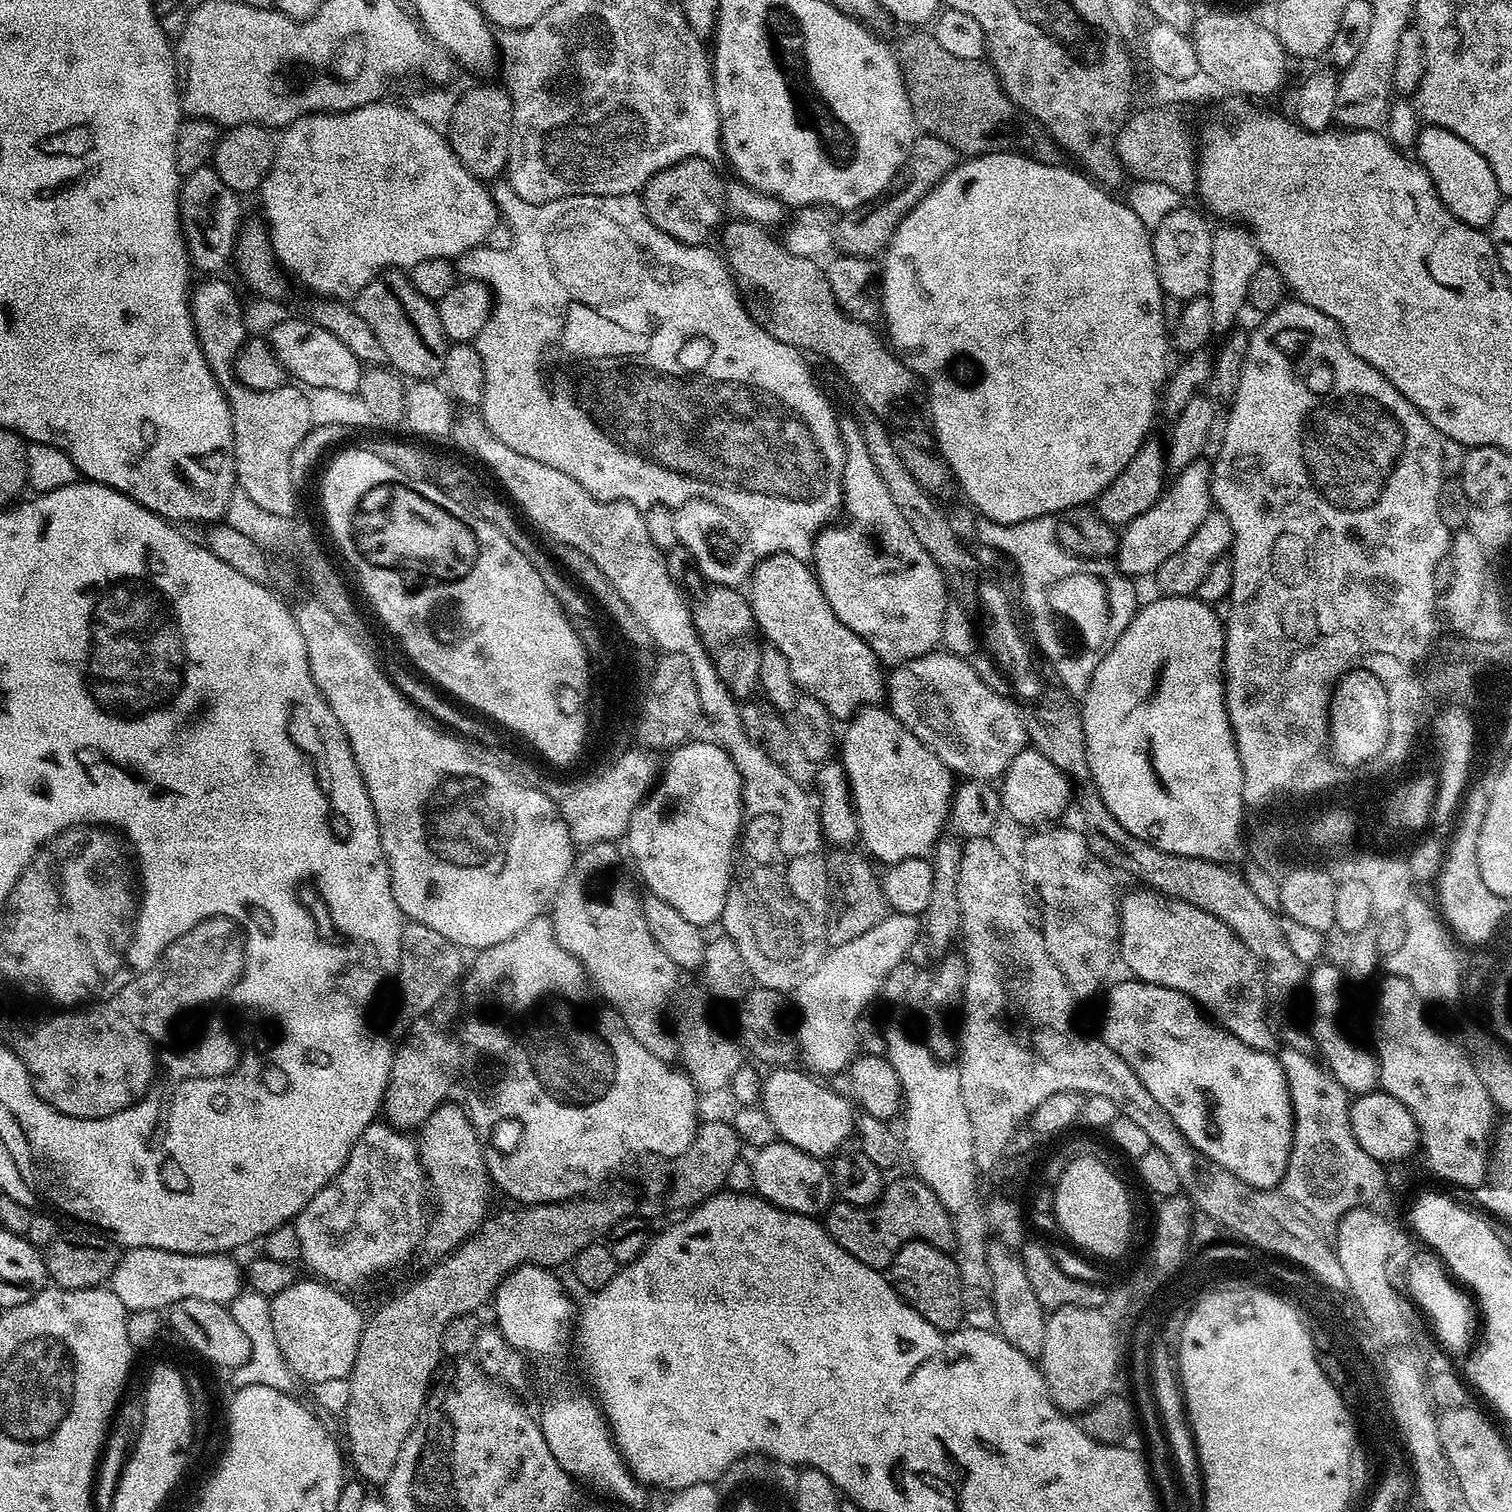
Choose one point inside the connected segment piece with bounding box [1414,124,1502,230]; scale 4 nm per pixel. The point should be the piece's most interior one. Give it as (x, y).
(1463, 180)

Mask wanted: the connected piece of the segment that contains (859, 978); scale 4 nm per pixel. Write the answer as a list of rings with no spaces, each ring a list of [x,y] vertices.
[[[892,912],[891,914],[886,914],[882,918],[882,922],[878,922],[878,926],[873,926],[870,930],[866,930],[866,934],[858,934],[858,938],[850,938],[846,942],[841,944],[833,943],[831,947],[827,949],[822,958],[820,965],[814,970],[814,974],[810,974],[804,979],[804,981],[798,985],[794,990],[794,997],[796,996],[796,1008],[800,1011],[800,1029],[797,1027],[795,1029],[794,1035],[796,1037],[796,1042],[798,1045],[798,1056],[802,1061],[804,1060],[803,1067],[807,1069],[809,1073],[819,1074],[821,1077],[832,1076],[835,1072],[840,1072],[849,1067],[858,1056],[858,1050],[856,1050],[856,1023],[860,1020],[860,1015],[864,1012],[864,1007],[871,1002],[872,999],[877,999],[880,996],[880,987],[882,982],[886,978],[886,974],[890,974],[890,970],[894,970],[894,966],[898,966],[903,962],[903,960],[909,959],[910,953],[908,951],[912,948],[912,943],[918,940],[918,937],[922,932],[922,924],[919,919],[915,916],[907,916],[901,912]]]

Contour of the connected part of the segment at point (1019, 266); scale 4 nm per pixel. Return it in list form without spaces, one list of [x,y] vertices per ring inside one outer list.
[[[1015,150],[1010,152],[991,152],[985,156],[974,156],[965,159],[963,162],[957,163],[952,171],[945,174],[945,176],[916,203],[914,210],[910,210],[910,214],[906,214],[906,218],[902,218],[902,222],[894,230],[894,234],[888,239],[888,247],[885,248],[882,253],[884,269],[882,269],[881,272],[879,269],[878,272],[878,284],[880,280],[878,304],[882,309],[882,320],[884,316],[885,322],[888,323],[888,336],[886,332],[887,343],[910,371],[915,372],[917,376],[923,378],[925,381],[932,380],[932,388],[930,384],[926,392],[926,408],[930,413],[930,423],[936,437],[937,449],[940,455],[944,457],[944,461],[947,462],[948,471],[952,473],[953,481],[955,481],[957,485],[960,483],[960,488],[964,491],[965,496],[963,499],[967,501],[983,519],[993,520],[999,524],[1017,524],[1018,522],[1033,520],[1039,516],[1055,517],[1068,508],[1091,505],[1096,497],[1099,496],[1100,492],[1106,490],[1106,486],[1110,486],[1110,482],[1114,482],[1114,478],[1118,478],[1118,474],[1122,474],[1126,462],[1130,462],[1130,458],[1134,458],[1134,454],[1140,449],[1141,445],[1144,444],[1144,441],[1149,439],[1151,432],[1148,431],[1152,428],[1152,419],[1158,416],[1158,397],[1161,395],[1166,383],[1166,373],[1170,368],[1170,363],[1168,364],[1170,336],[1166,331],[1162,314],[1162,302],[1165,295],[1161,292],[1160,283],[1158,282],[1150,230],[1138,220],[1137,215],[1134,214],[1134,210],[1128,208],[1127,203],[1125,203],[1123,199],[1115,200],[1114,197],[1107,196],[1107,194],[1112,194],[1105,191],[1099,183],[1089,179],[1087,175],[1081,174],[1079,171],[1076,172],[1071,172],[1068,166],[1061,166],[1059,164],[1046,166],[1042,162],[1031,160],[1029,156],[1025,156]]]

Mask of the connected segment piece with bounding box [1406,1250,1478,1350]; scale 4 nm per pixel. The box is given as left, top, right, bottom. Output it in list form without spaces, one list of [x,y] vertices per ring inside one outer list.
[[[1423,1250],[1414,1255],[1406,1266],[1406,1286],[1421,1310],[1428,1314],[1434,1324],[1439,1340],[1448,1348],[1458,1350],[1464,1347],[1478,1328],[1478,1312],[1473,1299],[1456,1285],[1436,1254]]]

